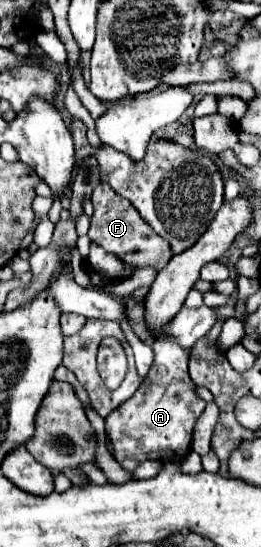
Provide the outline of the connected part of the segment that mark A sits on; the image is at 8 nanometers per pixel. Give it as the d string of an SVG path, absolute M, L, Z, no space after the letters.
M157 337L153 341L155 361L141 383L143 387L105 419L105 431L113 445L113 457L125 471L133 471L145 459L181 461L191 447L193 427L205 409L205 401L197 395L189 377L189 353L179 347L177 339Z

